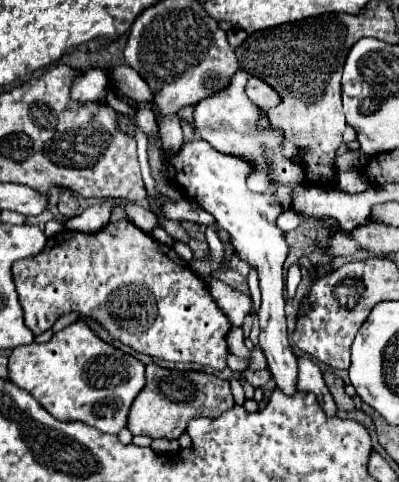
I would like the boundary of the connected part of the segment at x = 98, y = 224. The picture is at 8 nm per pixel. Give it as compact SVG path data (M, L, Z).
M111 204L91 206L81 216L75 216L73 220L67 220L67 224L69 224L71 230L77 230L77 232L95 232L109 222L111 210L113 210Z

